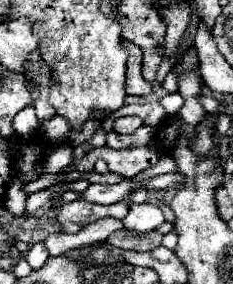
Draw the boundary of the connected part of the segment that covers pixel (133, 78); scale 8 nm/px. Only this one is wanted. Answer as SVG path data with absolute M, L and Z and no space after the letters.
M123 39L123 45L129 51L127 57L127 95L149 95L153 91L153 85L147 83L141 75L141 51L133 43L127 43Z

